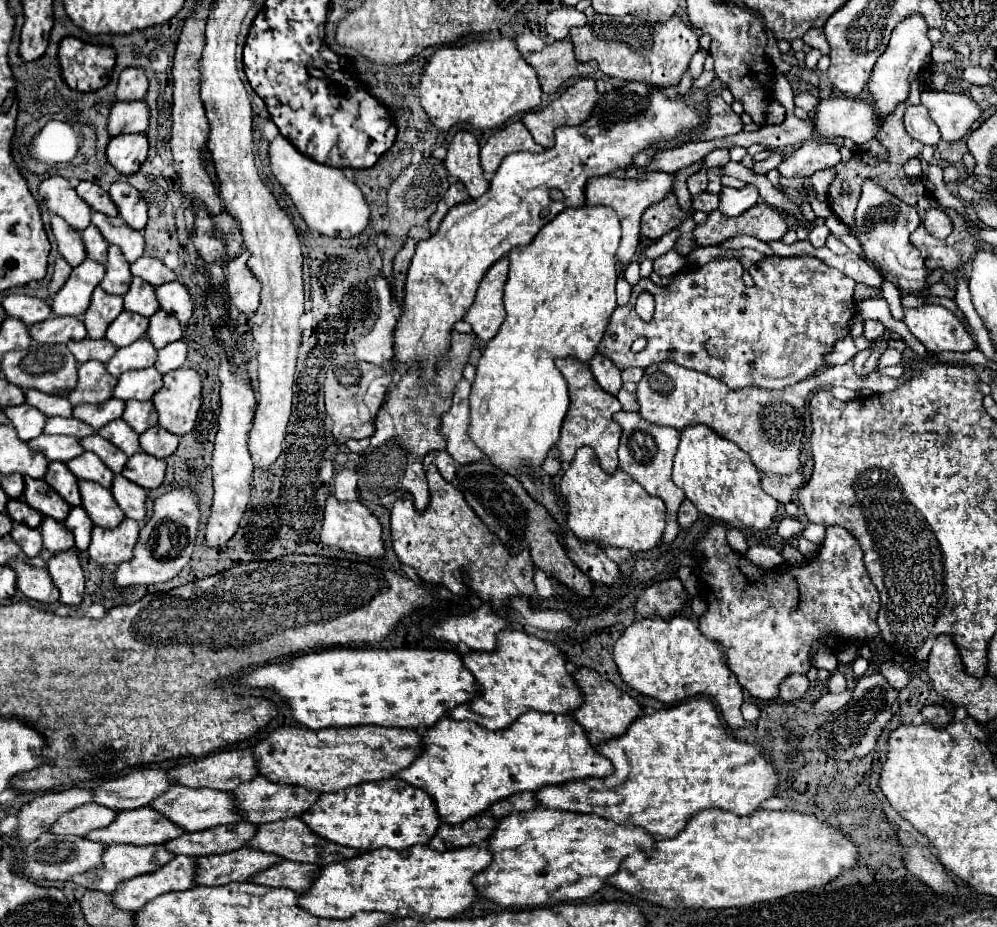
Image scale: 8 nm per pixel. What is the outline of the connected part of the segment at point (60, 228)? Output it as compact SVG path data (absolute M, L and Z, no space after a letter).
M51 217L51 231L55 235L55 241L57 241L57 247L59 247L59 253L63 255L63 259L71 265L71 267L77 267L81 261L85 261L85 247L83 247L83 241L81 241L81 235L79 231L71 229L61 217Z

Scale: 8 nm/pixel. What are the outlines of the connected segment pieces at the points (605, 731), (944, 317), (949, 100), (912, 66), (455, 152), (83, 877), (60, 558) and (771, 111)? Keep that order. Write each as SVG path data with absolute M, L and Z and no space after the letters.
M577 669L575 671L575 681L579 683L583 695L585 695L585 701L583 705L573 713L577 723L583 725L583 729L587 731L587 737L591 741L591 745L599 745L599 743L605 743L609 739L617 739L621 737L629 725L641 717L643 709L641 705L627 693L623 693L615 683L611 683L609 679L605 679L603 675L599 675L597 671L593 669Z
M923 305L923 307L903 307L903 321L909 331L931 351L971 351L975 349L973 337L965 331L963 323L945 307Z
M923 91L921 103L927 107L941 131L941 139L947 143L963 139L973 121L981 115L981 109L967 93Z
M909 15L893 29L891 41L889 41L885 53L877 59L877 65L869 77L869 91L873 95L873 101L875 101L881 117L887 117L897 107L897 103L907 99L909 83L919 75L921 67L925 67L931 61L933 43L927 37L927 31L929 31L929 27L923 21L923 15Z
M469 131L455 133L455 137L449 141L449 147L447 147L445 167L449 175L465 183L471 199L481 197L489 189L489 183L485 181L483 169L479 163L479 141L473 133Z
M111 845L103 853L103 863L105 863L103 869L95 869L89 873L75 875L71 881L75 881L77 885L83 885L85 889L97 889L103 893L113 893L121 883L125 883L133 877L157 871L163 865L167 865L173 857L175 857L175 853L167 851L167 847L163 847L163 845L145 845L145 847L143 845L141 847L139 845L137 847L135 845Z
M75 549L55 553L47 563L47 571L53 583L57 585L57 589L61 591L61 599L59 599L61 603L79 605L83 601L83 591L85 591L83 569L79 565Z
M773 99L767 109L767 123L783 123L783 119L785 119L785 107Z

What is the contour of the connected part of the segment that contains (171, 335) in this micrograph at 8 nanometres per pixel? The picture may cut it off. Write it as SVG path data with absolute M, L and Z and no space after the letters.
M159 309L151 319L149 319L149 329L147 329L147 339L153 343L155 349L161 349L163 345L181 339L181 325L177 317L171 317L171 313Z

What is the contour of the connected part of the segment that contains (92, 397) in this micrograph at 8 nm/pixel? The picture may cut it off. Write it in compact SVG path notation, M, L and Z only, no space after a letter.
M87 361L79 367L79 381L75 389L67 395L71 405L79 403L103 403L111 399L111 391L117 379L107 373L105 365L99 361Z

